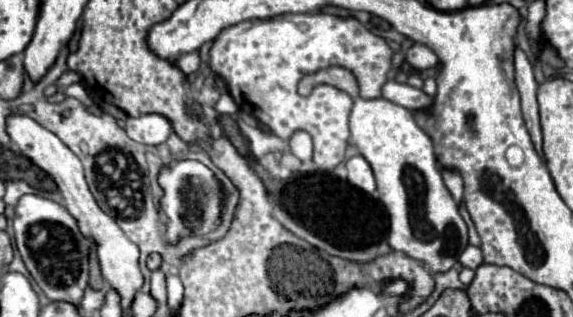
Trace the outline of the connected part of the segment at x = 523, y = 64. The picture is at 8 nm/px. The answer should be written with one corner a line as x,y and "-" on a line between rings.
515,46
513,58
515,58
515,84
521,94
521,108
523,108
525,126
529,130
529,136
531,136
531,142
533,142
537,154
545,160
545,156
541,152
543,140
541,140
541,128
539,128
539,112
537,112
537,98
535,98
537,82
533,76
533,66
531,66
527,54
519,46

